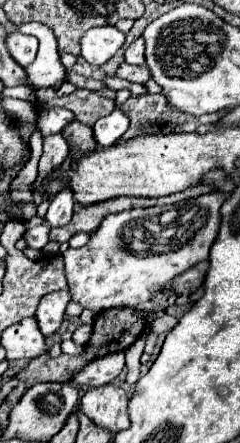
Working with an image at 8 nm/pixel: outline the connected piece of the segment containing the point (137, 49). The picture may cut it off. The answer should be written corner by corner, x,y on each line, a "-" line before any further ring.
136,38
128,48
126,48
126,62
130,64
144,64
144,38

